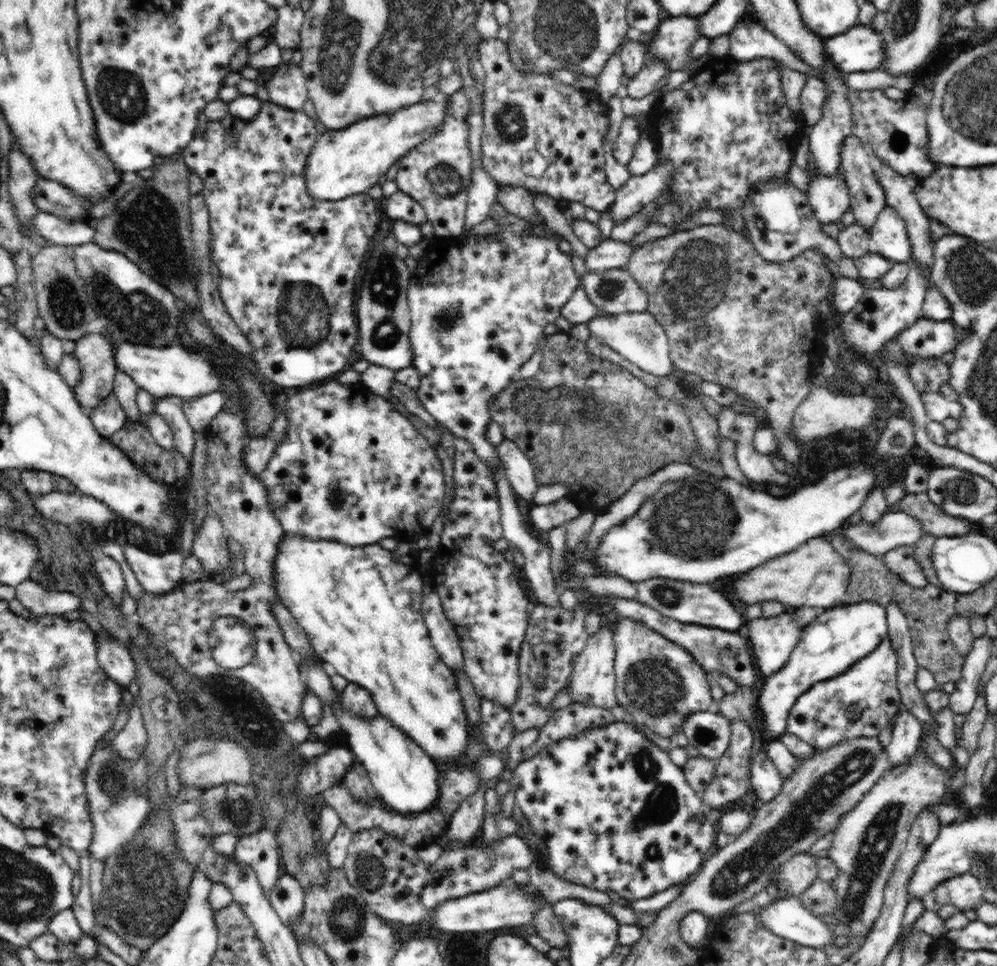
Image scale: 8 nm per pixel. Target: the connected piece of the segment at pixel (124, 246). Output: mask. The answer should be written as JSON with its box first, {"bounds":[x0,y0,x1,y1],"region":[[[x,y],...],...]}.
{"bounds":[93,154,200,313],"region":[[[182,154],[168,156],[162,164],[154,165],[150,178],[138,181],[131,191],[116,201],[112,213],[99,219],[93,242],[104,250],[116,250],[128,256],[142,272],[173,292],[184,307],[199,313],[200,301],[194,278],[200,270],[190,239],[189,173]]]}

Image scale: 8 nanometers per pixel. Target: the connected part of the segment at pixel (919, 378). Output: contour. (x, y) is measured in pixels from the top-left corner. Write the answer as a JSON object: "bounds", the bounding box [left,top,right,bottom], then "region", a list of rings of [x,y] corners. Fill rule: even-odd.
{"bounds":[907,359,949,393],"region":[[[914,359],[907,366],[907,376],[912,379],[918,393],[939,392],[939,388],[946,383],[949,384],[949,366],[941,359]]]}

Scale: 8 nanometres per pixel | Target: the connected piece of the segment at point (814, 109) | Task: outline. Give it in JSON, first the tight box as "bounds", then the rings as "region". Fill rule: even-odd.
{"bounds":[799,75,829,128],"region":[[[806,75],[805,87],[802,88],[799,96],[799,117],[806,120],[806,125],[810,128],[822,118],[822,105],[828,95],[829,90],[820,78]]]}

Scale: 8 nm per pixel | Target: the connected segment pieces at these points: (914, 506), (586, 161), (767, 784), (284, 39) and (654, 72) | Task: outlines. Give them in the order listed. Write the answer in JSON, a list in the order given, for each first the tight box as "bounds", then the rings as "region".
[{"bounds":[893,492,972,538],"region":[[[927,492],[907,494],[907,496],[893,507],[900,512],[906,512],[921,520],[925,535],[934,538],[956,538],[972,532],[970,524],[958,517],[943,512],[936,504],[930,501]]]},{"bounds":[475,38,616,212],"region":[[[486,38],[478,39],[478,44],[475,48],[480,56],[479,62],[485,70],[485,80],[479,83],[481,87],[482,97],[482,114],[483,114],[483,134],[481,138],[481,163],[483,169],[493,178],[500,186],[510,185],[519,186],[529,190],[532,194],[547,194],[548,196],[558,200],[569,200],[570,202],[581,202],[587,208],[593,208],[598,212],[606,211],[614,202],[616,189],[607,181],[605,173],[604,150],[602,149],[602,140],[609,133],[611,121],[609,114],[596,114],[592,106],[588,106],[586,96],[582,96],[574,85],[562,83],[555,77],[548,77],[532,71],[518,71],[516,67],[510,66],[513,62],[513,56],[510,55],[509,47],[506,43],[499,39]]]},{"bounds":[750,752,785,802],"region":[[[764,752],[751,757],[750,783],[758,796],[758,800],[770,802],[781,790],[785,780],[767,758]]]},{"bounds":[274,6,305,50],"region":[[[284,6],[275,10],[277,13],[274,26],[274,43],[280,49],[300,50],[301,30],[305,20],[302,8]]]},{"bounds":[627,58,671,98],"region":[[[648,58],[642,68],[629,80],[627,84],[628,96],[642,98],[656,89],[656,84],[671,74],[670,67],[660,60]]]}]

